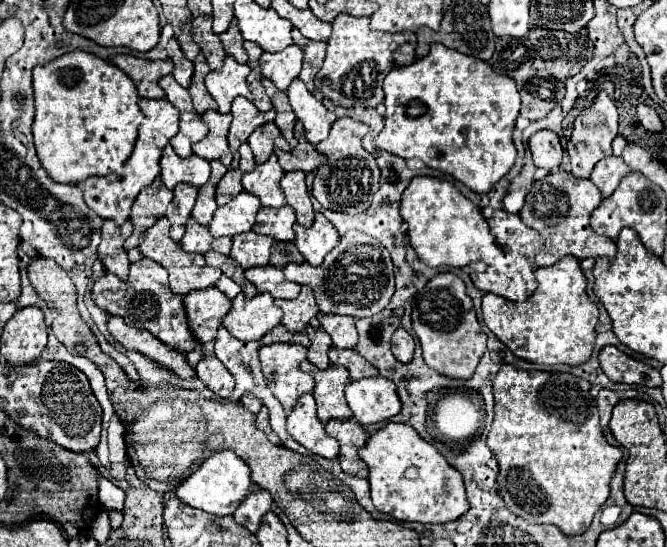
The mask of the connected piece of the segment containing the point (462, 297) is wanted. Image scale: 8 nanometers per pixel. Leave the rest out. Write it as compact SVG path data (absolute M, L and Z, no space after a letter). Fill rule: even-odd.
M441 272L431 278L425 290L419 292L419 300L413 304L411 312L413 330L421 342L425 362L443 376L449 378L471 378L485 348L487 348L487 334L483 334L473 302L465 292L465 284L459 276L451 272Z

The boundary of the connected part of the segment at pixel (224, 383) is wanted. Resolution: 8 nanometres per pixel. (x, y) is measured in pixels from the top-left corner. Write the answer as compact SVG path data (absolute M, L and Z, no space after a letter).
M207 356L201 358L199 364L195 366L197 376L221 398L229 398L235 386L235 380L231 376L231 372L221 364L221 360L217 360L217 356Z

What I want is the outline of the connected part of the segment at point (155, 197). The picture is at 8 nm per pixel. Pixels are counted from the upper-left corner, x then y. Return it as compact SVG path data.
M157 176L151 186L141 190L137 196L133 208L131 208L131 222L133 222L133 234L125 240L125 250L131 250L139 246L139 238L147 228L151 228L159 218L165 216L167 204L173 200L173 192L165 188L161 178Z

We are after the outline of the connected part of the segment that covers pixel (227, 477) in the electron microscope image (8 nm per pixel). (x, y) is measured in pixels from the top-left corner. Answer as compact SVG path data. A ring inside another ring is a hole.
M225 450L207 458L187 480L183 480L177 486L175 494L191 508L199 508L215 516L227 516L237 510L237 506L251 494L251 490L253 490L253 482L247 464L237 454Z

